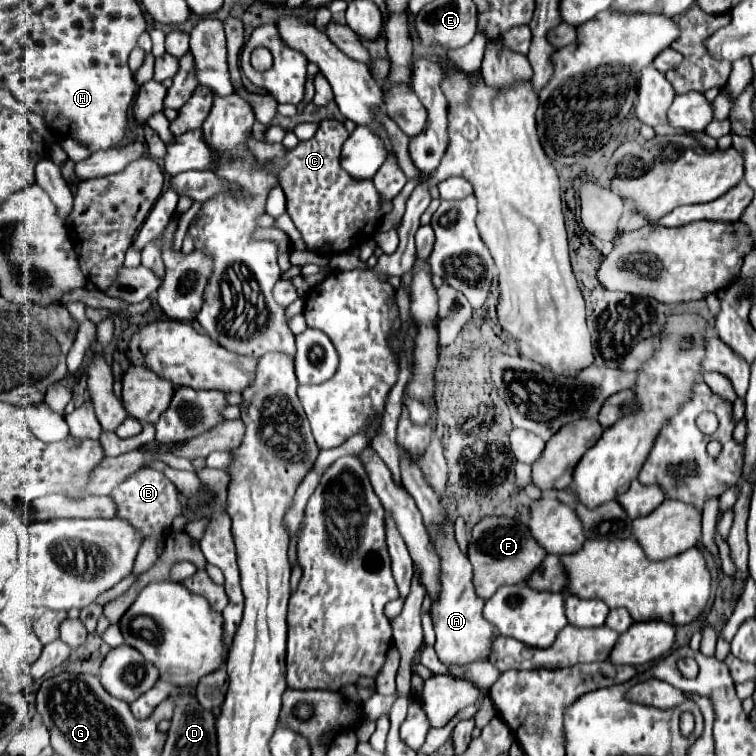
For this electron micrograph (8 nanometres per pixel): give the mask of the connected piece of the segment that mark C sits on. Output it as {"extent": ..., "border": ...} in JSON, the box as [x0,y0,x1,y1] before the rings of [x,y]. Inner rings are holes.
{"extent":[247,121,381,255],"border":[[[321,121],[319,131],[309,141],[299,141],[295,149],[285,149],[281,143],[267,145],[249,133],[247,149],[251,149],[257,165],[273,173],[285,191],[287,213],[301,231],[309,251],[319,255],[337,255],[361,247],[373,239],[381,219],[381,195],[371,179],[355,179],[341,169],[341,145],[349,133],[341,121]]]}

